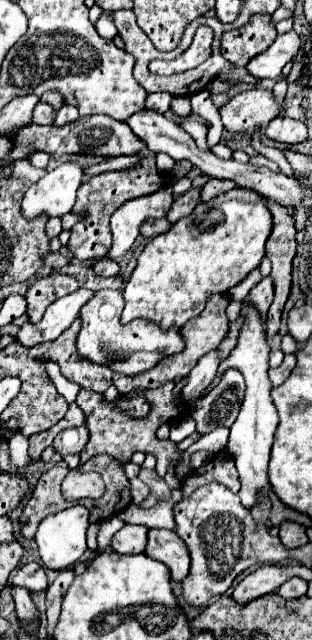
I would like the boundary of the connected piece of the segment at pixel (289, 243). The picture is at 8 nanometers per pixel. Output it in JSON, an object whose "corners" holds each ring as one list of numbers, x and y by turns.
{"corners":[[266,199,266,205,274,217,274,229,266,243,266,257,272,261,272,281,274,281,274,301,268,311,266,321,266,339,278,333,280,327,280,313,290,293,290,273,292,273,292,259,296,253,296,229,288,209,276,201]]}

